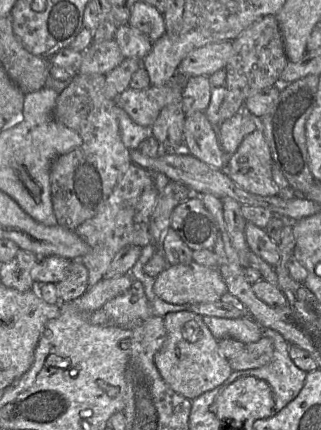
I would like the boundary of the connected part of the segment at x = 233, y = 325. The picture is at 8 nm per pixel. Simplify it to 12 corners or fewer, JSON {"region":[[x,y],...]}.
{"region":[[248,314],[240,318],[203,316],[217,340],[250,344],[263,328]]}

